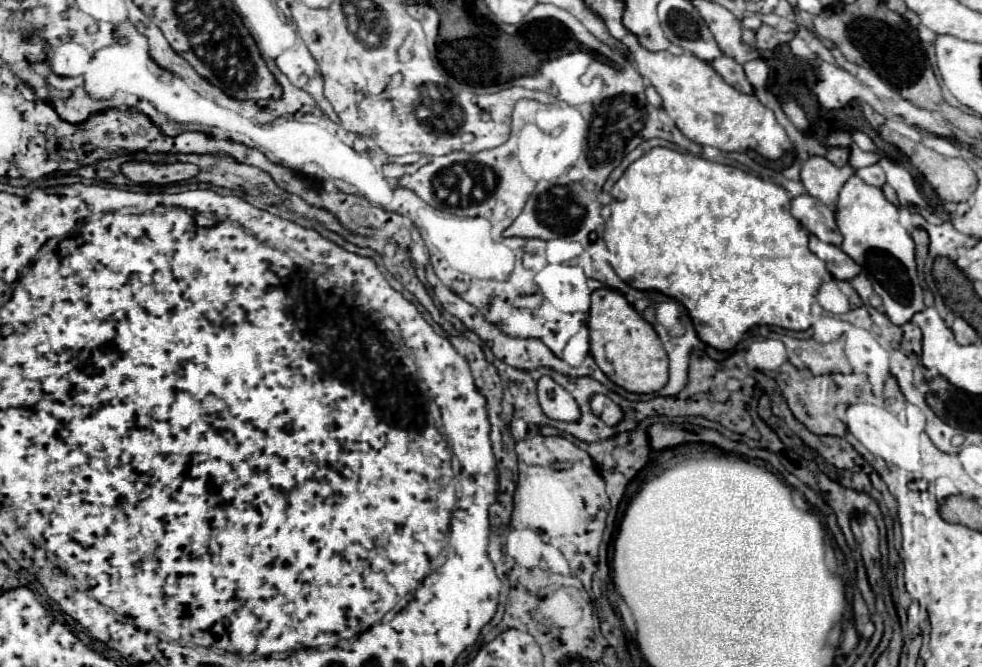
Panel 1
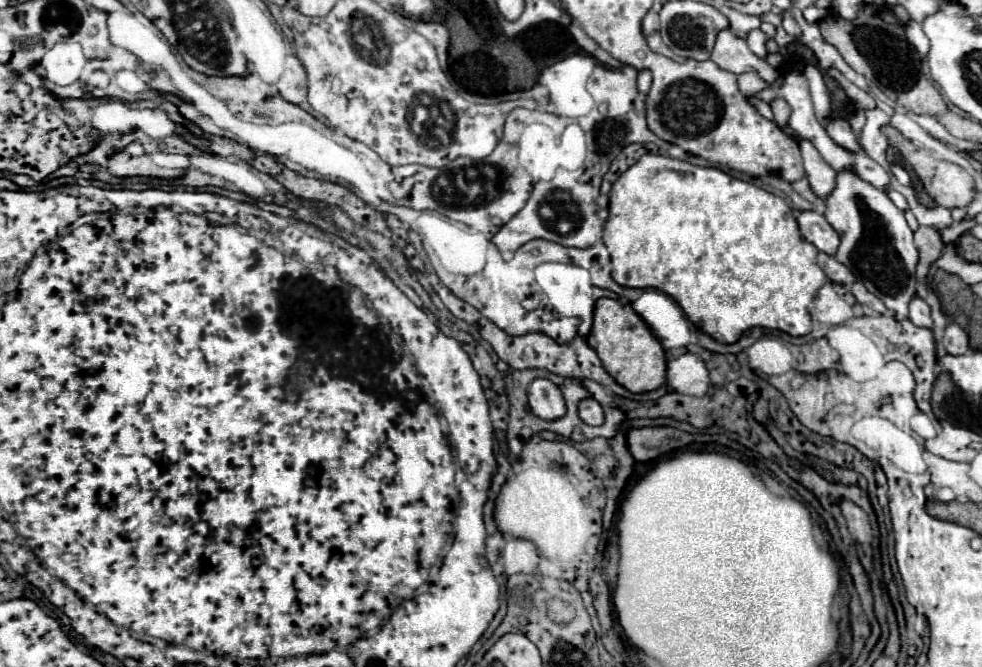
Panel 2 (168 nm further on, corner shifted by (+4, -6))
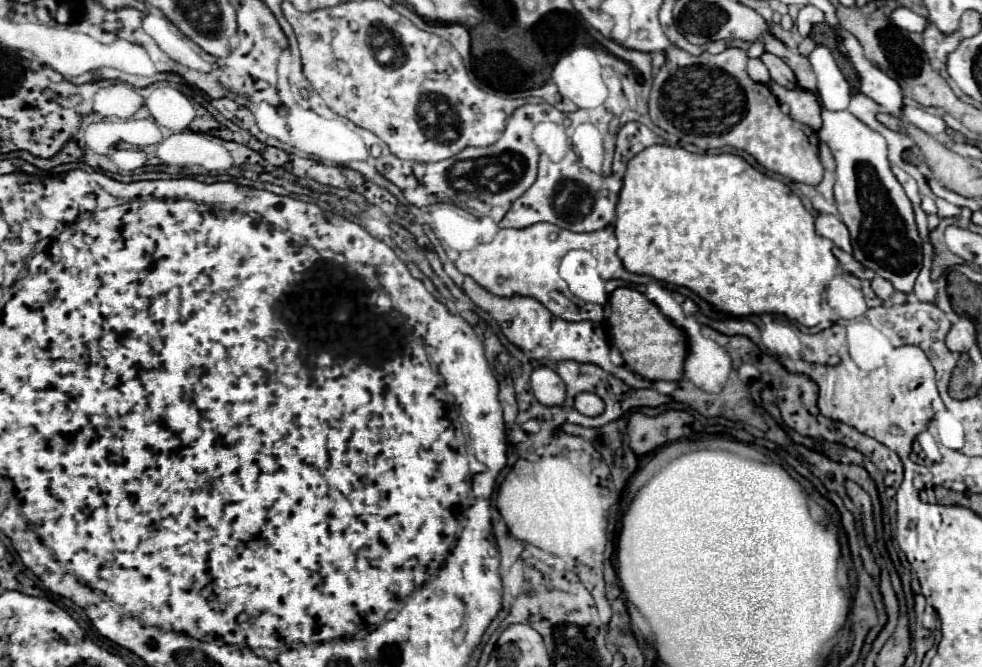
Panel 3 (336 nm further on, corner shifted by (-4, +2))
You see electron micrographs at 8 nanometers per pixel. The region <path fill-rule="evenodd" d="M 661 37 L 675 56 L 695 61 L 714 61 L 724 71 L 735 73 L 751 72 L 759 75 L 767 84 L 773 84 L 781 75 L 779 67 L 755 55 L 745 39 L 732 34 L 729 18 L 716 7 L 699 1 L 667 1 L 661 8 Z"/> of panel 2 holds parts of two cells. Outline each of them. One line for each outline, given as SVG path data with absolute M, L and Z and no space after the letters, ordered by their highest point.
M667 1L661 8L661 37L675 56L695 61L710 60L717 34L730 29L729 18L716 7L699 1Z
M724 29L717 34L710 60L724 71L735 73L737 76L745 72L756 73L770 85L781 75L779 67L760 59L749 49L745 39L736 37L730 29Z

